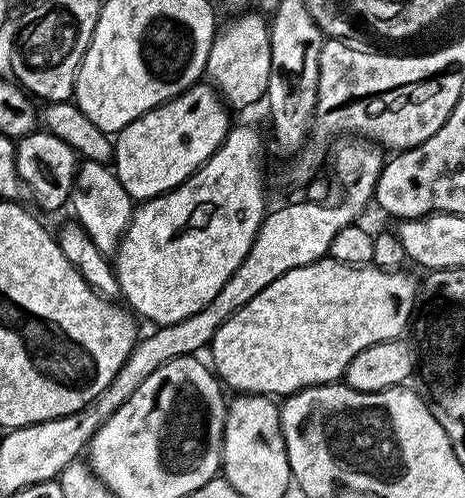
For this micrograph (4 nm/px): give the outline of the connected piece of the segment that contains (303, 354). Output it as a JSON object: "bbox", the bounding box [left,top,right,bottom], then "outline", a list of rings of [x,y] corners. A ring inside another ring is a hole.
{"bbox":[210,258,417,398],"outline":[[[324,258],[281,274],[281,278],[269,282],[257,298],[245,302],[241,310],[234,312],[211,339],[210,363],[218,379],[228,389],[236,388],[234,391],[239,394],[286,398],[315,384],[333,384],[346,373],[349,362],[353,362],[361,350],[386,340],[400,339],[406,328],[408,331],[416,295],[417,280],[407,270],[385,272],[374,266],[354,268]]]}

